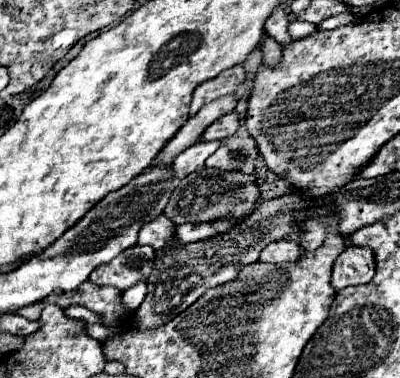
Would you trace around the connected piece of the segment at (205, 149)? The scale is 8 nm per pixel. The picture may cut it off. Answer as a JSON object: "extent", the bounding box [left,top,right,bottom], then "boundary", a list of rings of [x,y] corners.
{"extent":[174,141,220,179],"boundary":[[[200,141],[198,145],[192,145],[188,151],[182,151],[176,159],[174,159],[174,173],[176,173],[176,179],[182,179],[184,175],[204,167],[206,159],[220,147],[218,141],[210,141],[210,143],[204,143]]]}

